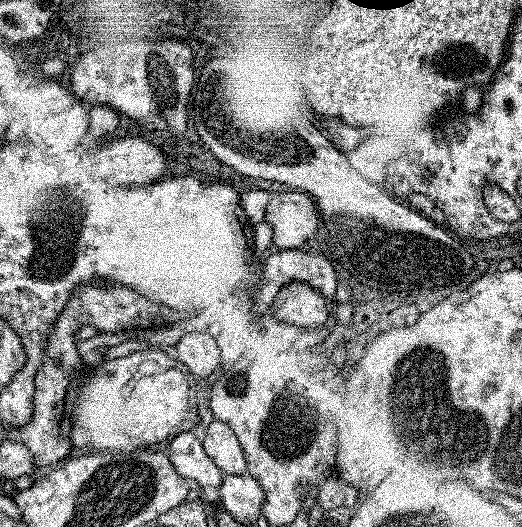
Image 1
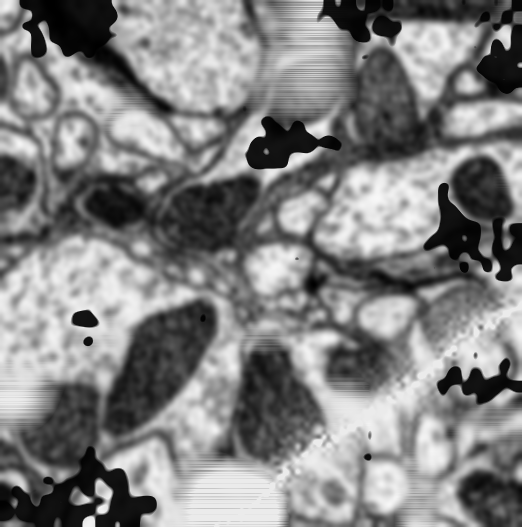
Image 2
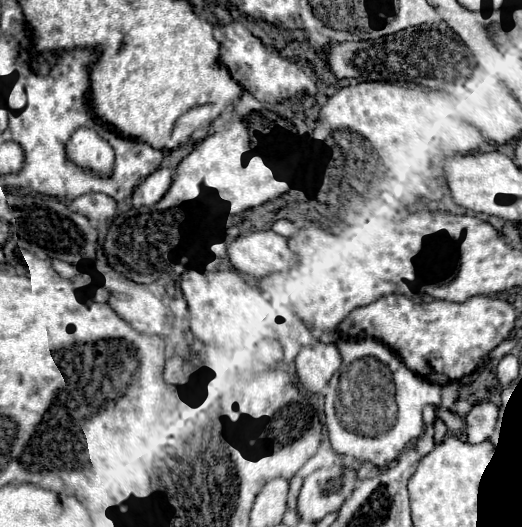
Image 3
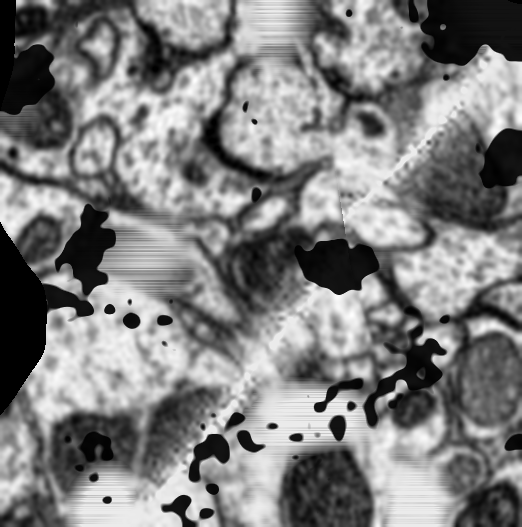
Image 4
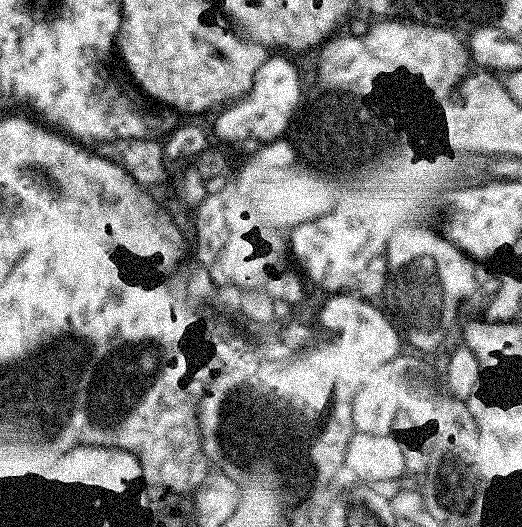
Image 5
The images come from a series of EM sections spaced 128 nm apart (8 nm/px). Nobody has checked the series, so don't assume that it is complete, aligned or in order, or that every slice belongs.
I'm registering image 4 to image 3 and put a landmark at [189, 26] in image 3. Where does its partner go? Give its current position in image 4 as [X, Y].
[290, 70]

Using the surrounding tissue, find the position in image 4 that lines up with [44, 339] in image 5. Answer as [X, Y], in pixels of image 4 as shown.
[117, 387]

